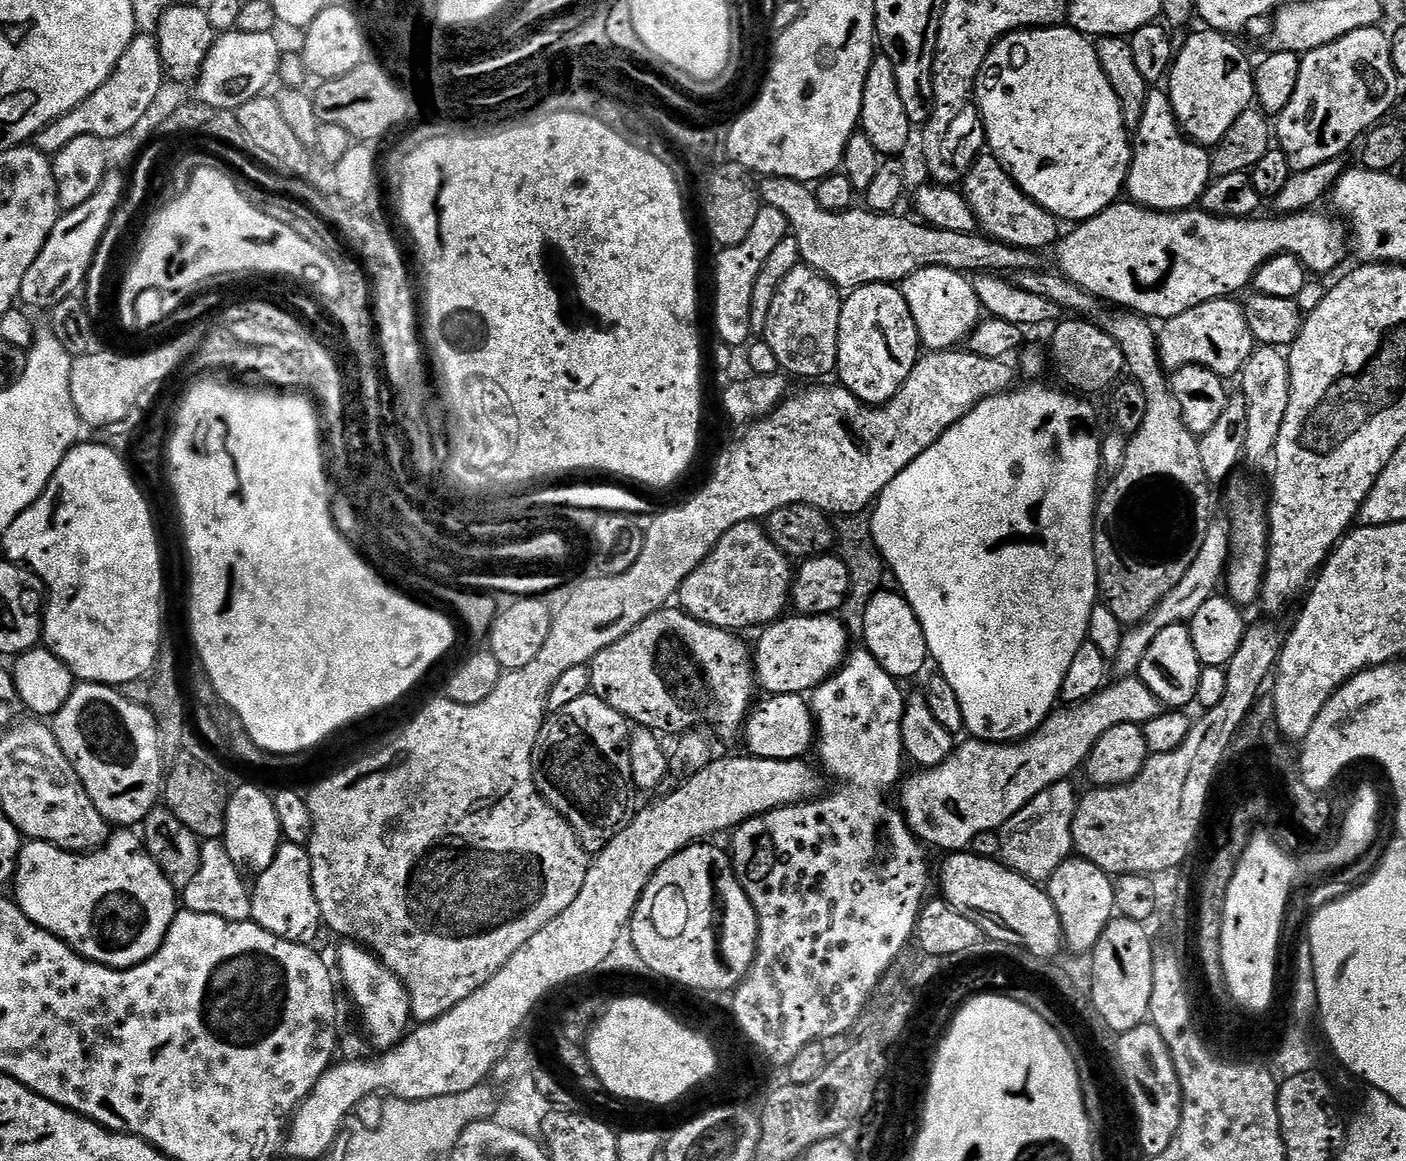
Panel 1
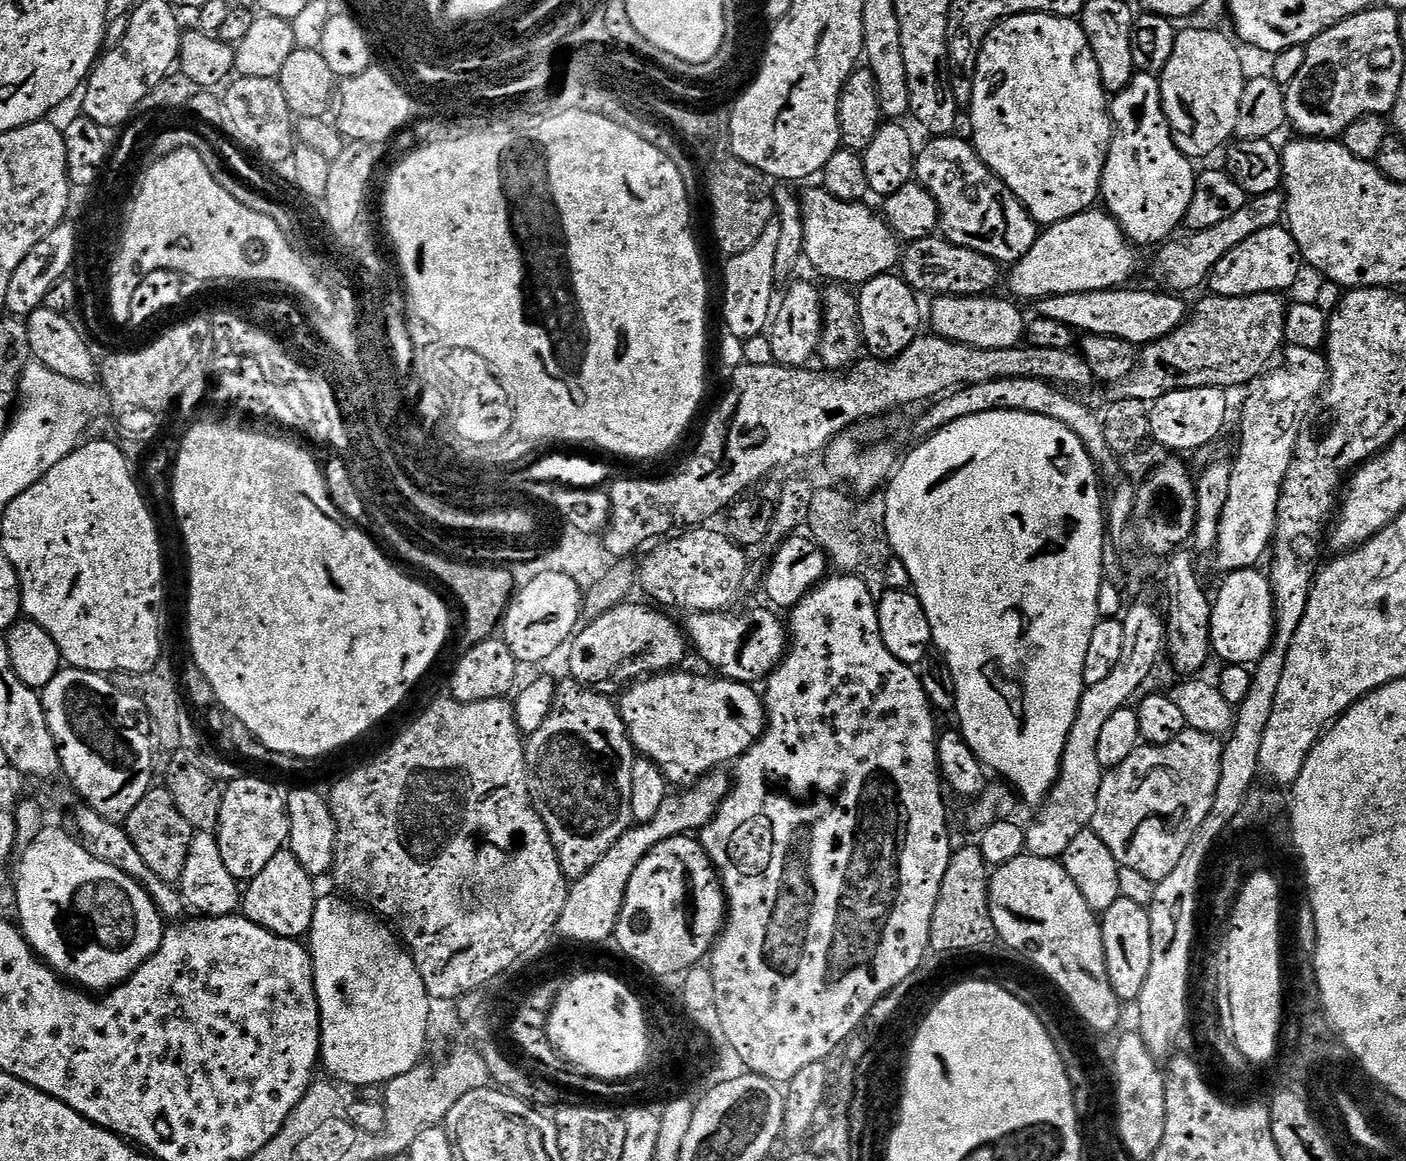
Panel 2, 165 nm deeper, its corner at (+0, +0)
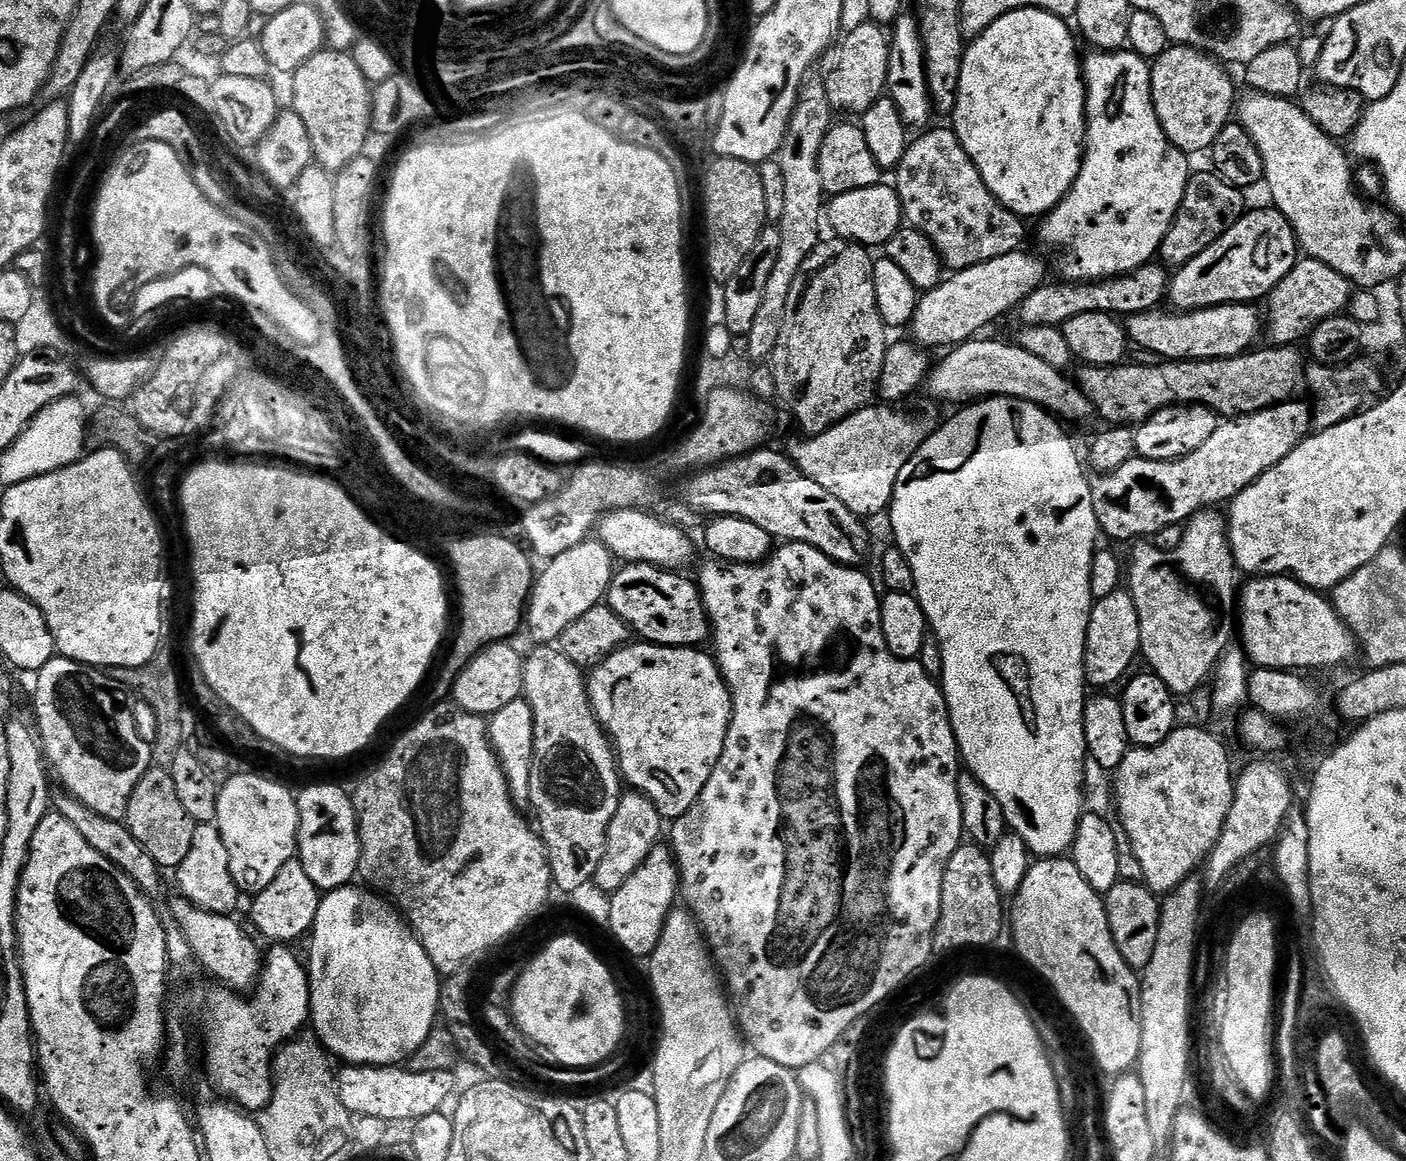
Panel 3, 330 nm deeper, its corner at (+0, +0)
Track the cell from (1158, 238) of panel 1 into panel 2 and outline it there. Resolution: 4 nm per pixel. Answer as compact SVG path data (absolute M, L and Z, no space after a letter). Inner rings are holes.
M1089 210L1082 214L1074 214L1074 218L1066 218L1057 224L1047 225L1037 235L1030 254L1026 254L1015 264L1011 265L1006 276L1006 288L1013 292L1013 297L1021 296L1024 300L1039 302L1047 296L1058 294L1074 294L1075 292L1093 292L1107 288L1119 288L1127 285L1128 280L1136 272L1136 252L1131 240L1124 235L1120 224L1107 211Z

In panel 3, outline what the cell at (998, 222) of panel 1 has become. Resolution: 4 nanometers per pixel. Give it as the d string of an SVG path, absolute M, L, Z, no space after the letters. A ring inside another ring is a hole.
M929 127L916 141L907 145L905 156L894 169L894 187L904 211L904 219L911 227L927 238L936 248L936 252L948 270L959 270L978 266L982 262L990 262L994 258L1002 258L1002 254L1010 254L1021 247L1024 240L1025 221L1012 212L1004 204L998 203L994 194L982 182L982 174L974 166L966 150L960 145L951 127Z

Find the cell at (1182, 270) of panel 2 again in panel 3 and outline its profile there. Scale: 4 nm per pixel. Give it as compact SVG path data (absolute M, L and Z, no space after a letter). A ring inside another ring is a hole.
M1149 262L1138 270L1127 272L1121 276L1111 276L1108 280L1089 280L1087 282L1045 282L1018 307L1020 324L1030 326L1050 326L1060 328L1070 318L1078 318L1078 314L1110 314L1117 318L1127 318L1134 314L1151 312L1159 309L1168 295L1169 269L1159 262Z

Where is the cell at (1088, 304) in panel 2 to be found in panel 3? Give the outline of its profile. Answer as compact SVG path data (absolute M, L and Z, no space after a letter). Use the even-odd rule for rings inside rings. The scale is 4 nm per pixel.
M1255 303L1219 304L1213 308L1199 308L1193 312L1175 310L1153 310L1127 317L1126 331L1128 339L1137 349L1153 351L1165 360L1225 360L1231 356L1240 356L1257 343L1256 335L1262 332L1262 312Z

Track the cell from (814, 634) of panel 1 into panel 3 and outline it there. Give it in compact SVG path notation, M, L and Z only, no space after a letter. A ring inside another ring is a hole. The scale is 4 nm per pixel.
M624 564L613 575L606 603L622 618L641 641L671 648L695 648L709 639L710 625L700 601L700 592L676 570L654 568L649 564Z

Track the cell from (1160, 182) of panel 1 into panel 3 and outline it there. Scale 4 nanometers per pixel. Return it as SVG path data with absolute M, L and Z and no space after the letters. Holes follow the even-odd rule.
M1096 50L1091 54L1093 56L1089 60L1085 59L1082 64L1086 89L1086 135L1084 138L1084 156L1080 159L1080 173L1076 175L1075 182L1062 198L1062 202L1058 202L1055 208L1039 221L1040 240L1046 247L1057 248L1061 252L1060 272L1064 275L1061 277L1068 282L1108 280L1111 276L1121 276L1127 272L1133 272L1149 263L1159 253L1162 238L1166 236L1166 230L1170 230L1170 222L1174 222L1174 214L1182 202L1182 194L1186 194L1186 182L1190 175L1189 157L1168 141L1168 135L1164 133L1160 119L1156 117L1152 101L1152 69L1149 61L1131 50L1119 52Z

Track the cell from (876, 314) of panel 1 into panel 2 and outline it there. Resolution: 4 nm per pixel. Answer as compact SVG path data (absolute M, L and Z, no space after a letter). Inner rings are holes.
M889 274L874 278L863 285L858 292L860 305L860 335L865 349L868 348L873 357L881 360L891 360L902 354L910 342L921 335L920 304L917 293L899 275Z

